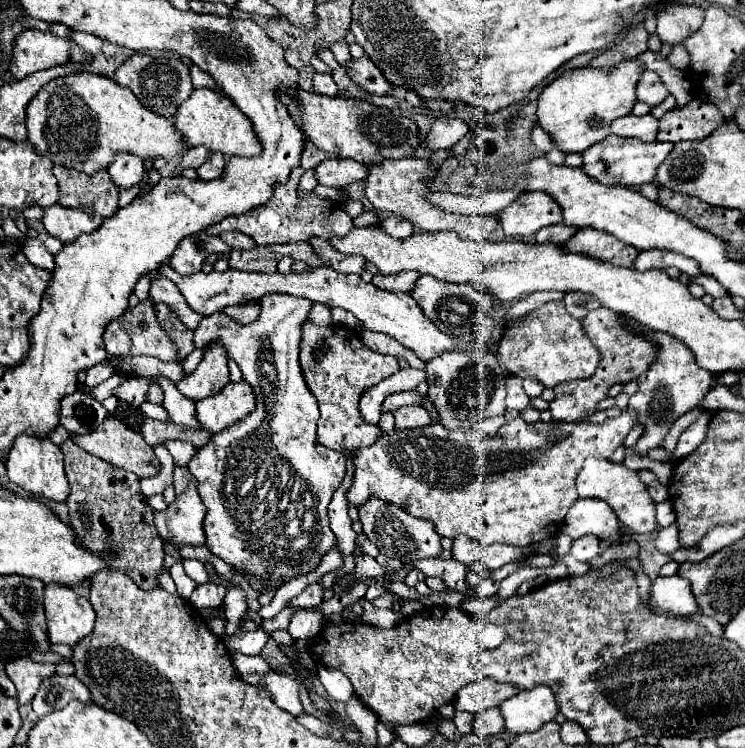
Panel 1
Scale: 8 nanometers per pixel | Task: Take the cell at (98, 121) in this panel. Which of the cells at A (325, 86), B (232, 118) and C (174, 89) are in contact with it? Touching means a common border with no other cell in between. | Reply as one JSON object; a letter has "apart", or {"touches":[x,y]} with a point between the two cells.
{"A":"apart","B":{"touches":[180,133]},"C":{"touches":[140,100]}}

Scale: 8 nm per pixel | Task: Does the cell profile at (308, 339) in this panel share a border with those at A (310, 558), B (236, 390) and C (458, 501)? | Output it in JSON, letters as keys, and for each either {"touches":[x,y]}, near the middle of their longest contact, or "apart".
{"A":{"touches":[312,393]},"B":"apart","C":{"touches":[370,446]}}

